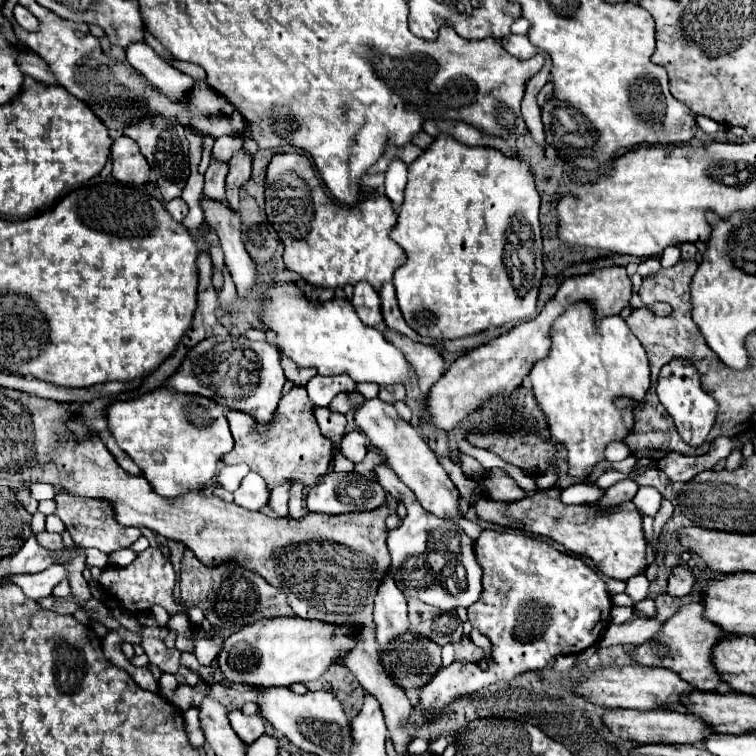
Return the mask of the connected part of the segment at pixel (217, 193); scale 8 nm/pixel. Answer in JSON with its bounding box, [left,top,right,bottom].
[204,162,228,202]

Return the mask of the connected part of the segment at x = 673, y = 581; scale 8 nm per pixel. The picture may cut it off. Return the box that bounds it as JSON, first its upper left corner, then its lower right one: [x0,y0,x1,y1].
[668,566,696,596]

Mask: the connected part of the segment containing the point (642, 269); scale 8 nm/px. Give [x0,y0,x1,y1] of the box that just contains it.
[638,258,660,276]

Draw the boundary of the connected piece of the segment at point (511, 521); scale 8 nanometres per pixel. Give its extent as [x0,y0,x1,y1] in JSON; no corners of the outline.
[476,488,646,582]

